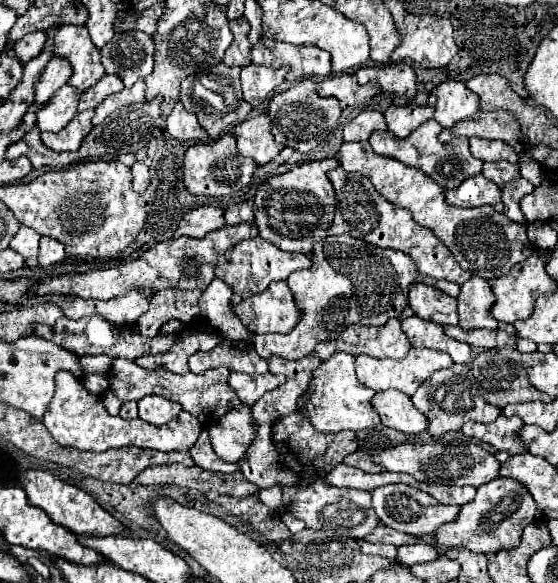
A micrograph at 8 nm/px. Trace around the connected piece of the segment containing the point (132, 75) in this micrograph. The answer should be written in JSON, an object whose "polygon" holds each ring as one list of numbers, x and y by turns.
{"polygon":[[139,30,117,32,101,48,101,62,107,74,117,74,125,86,133,86,153,72,153,40]]}

